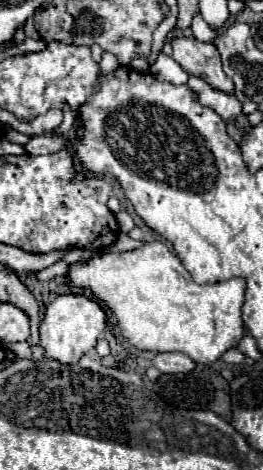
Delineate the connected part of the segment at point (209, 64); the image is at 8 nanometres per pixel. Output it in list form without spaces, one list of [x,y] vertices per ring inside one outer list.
[[[177,36],[173,40],[173,60],[181,64],[181,68],[189,74],[205,74],[207,82],[217,90],[235,90],[235,84],[231,84],[231,78],[227,78],[227,74],[221,68],[221,56],[215,44],[199,42],[193,36]]]

